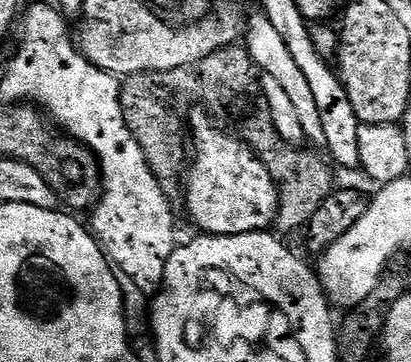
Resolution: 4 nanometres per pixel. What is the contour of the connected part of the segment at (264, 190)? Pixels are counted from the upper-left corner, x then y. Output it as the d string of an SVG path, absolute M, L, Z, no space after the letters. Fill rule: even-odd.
M202 113L190 117L194 128L194 170L190 182L185 182L186 205L199 225L201 232L216 237L231 237L241 233L260 233L269 230L278 216L278 183L270 174L269 167L238 135L229 137L222 129L217 129Z

